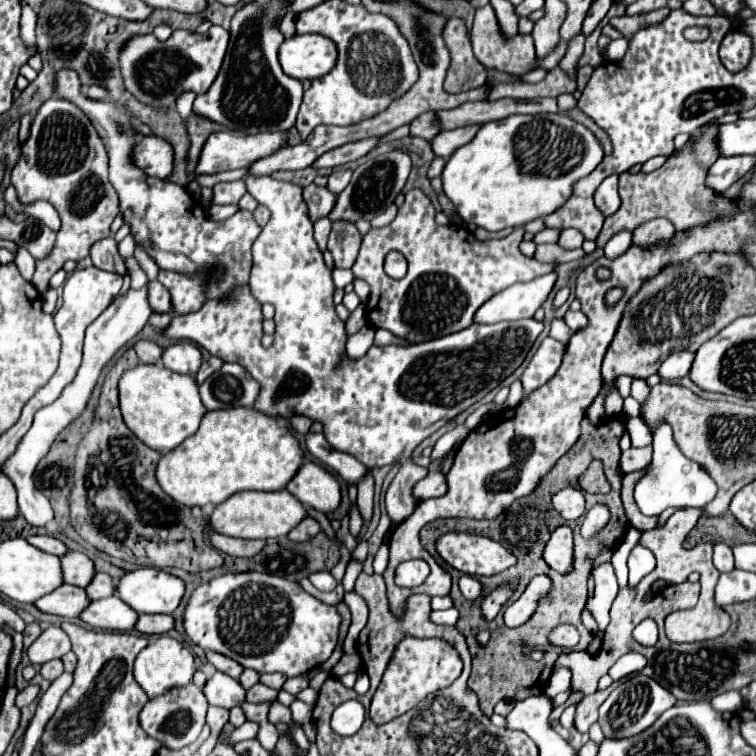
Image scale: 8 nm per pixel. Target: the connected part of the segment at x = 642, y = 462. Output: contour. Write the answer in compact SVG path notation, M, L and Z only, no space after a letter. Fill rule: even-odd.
M651 445L649 447L641 447L641 449L627 449L621 453L621 467L623 473L631 473L631 471L641 471L649 465L651 461Z

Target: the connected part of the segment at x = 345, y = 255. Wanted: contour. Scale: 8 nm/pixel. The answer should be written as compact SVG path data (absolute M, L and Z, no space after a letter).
M335 221L331 235L329 235L329 245L327 249L333 255L333 265L335 269L351 269L361 247L361 233L357 231L355 223L349 221Z

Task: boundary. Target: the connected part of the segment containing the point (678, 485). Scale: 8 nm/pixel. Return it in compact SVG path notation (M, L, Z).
M667 423L657 427L653 435L653 461L635 485L635 501L641 513L649 517L659 517L669 507L677 509L703 507L715 497L715 493L717 493L715 481L711 481L711 477L705 473L705 469L699 463L687 459L681 453L681 449L673 439L671 427Z

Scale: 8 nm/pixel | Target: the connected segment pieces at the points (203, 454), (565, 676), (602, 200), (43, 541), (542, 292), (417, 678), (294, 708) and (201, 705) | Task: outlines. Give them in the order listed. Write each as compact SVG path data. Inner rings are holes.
M237 407L237 409L217 409L207 411L201 419L201 425L195 435L183 441L183 445L175 447L173 451L161 455L157 461L155 477L165 495L185 507L203 507L207 503L219 505L223 499L231 497L237 491L255 489L255 491L277 491L285 487L293 475L299 471L303 463L303 453L299 443L291 431L279 425L275 417L267 417L251 407Z
M559 667L559 669L553 671L545 693L547 693L549 697L555 697L557 693L567 691L567 689L569 689L569 669L567 669L567 667Z
M609 175L609 177L603 179L603 183L595 191L595 205L605 217L613 215L621 205L619 191L617 191L617 181L619 181L619 175Z
M29 535L27 541L29 541L33 547L37 547L37 549L41 549L41 551L45 551L45 553L57 555L57 557L61 557L61 553L67 551L67 547L65 547L59 539L49 537L49 535Z
M547 273L529 283L515 283L503 293L497 293L481 309L477 309L473 323L493 325L501 321L515 321L533 317L533 313L543 305L547 295L555 285L557 275Z
M405 637L401 645L397 645L395 657L391 659L391 665L387 667L381 685L373 695L369 709L371 719L381 725L407 713L409 709L417 707L427 695L449 687L459 677L459 673L461 673L461 659L451 645L439 639Z
M295 699L295 701L293 701L289 708L292 713L292 719L295 722L303 725L311 721L313 712L312 706L303 703L303 701L299 699Z
M189 683L185 687L175 687L159 697L153 697L147 701L143 711L139 713L139 723L145 729L147 735L161 741L167 749L181 749L185 745L191 745L205 725L205 713L207 713L207 699L203 691Z

